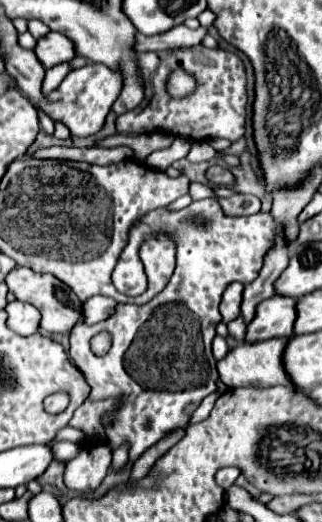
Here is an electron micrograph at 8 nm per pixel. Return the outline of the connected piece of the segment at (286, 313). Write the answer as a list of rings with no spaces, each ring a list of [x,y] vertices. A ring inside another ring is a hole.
[[[273,295],[257,305],[253,321],[247,325],[245,343],[259,343],[275,337],[293,337],[295,299]]]

